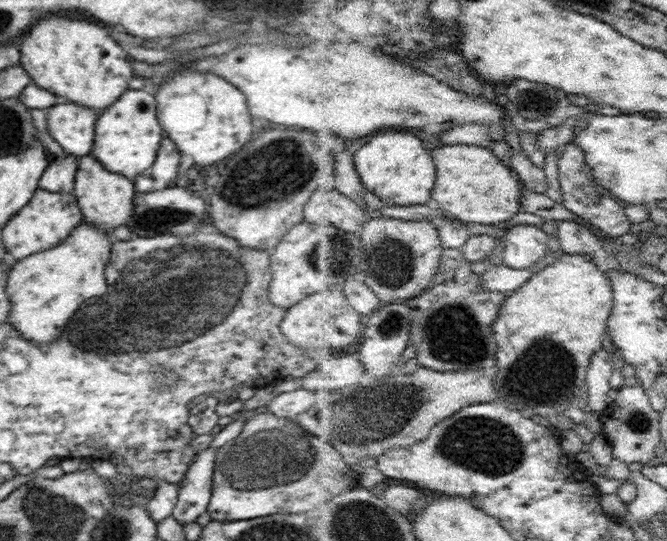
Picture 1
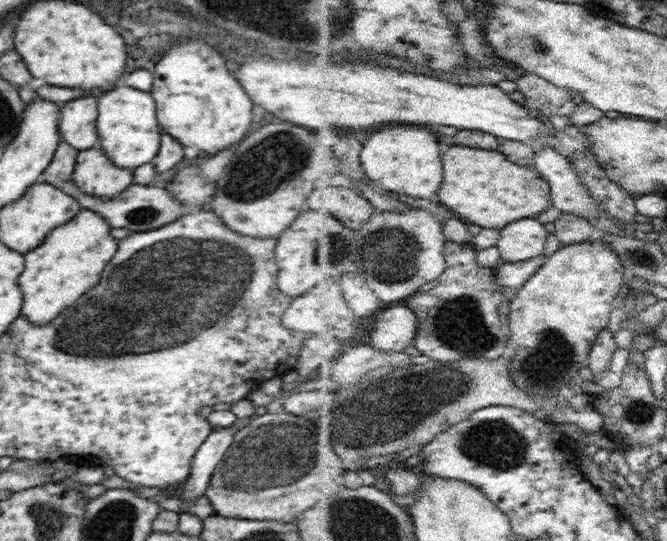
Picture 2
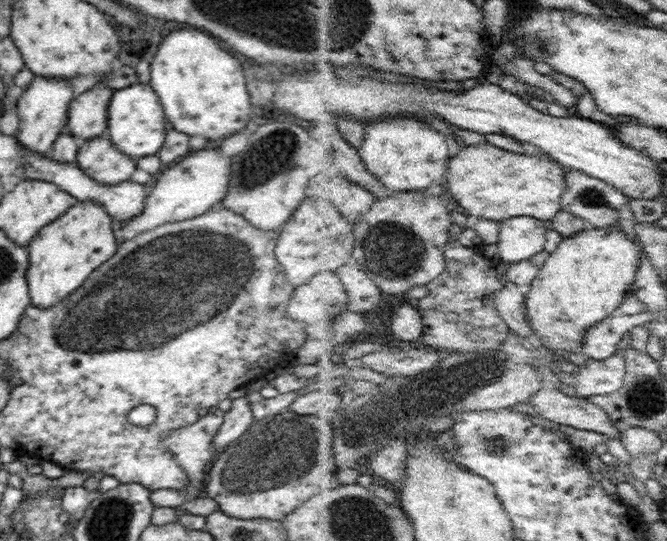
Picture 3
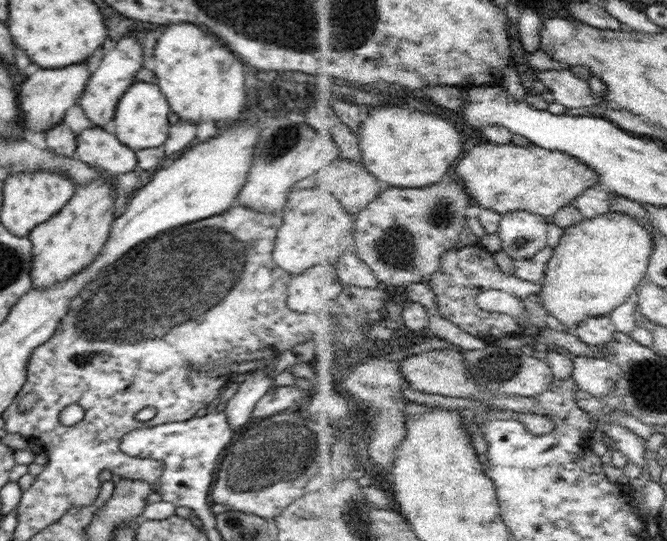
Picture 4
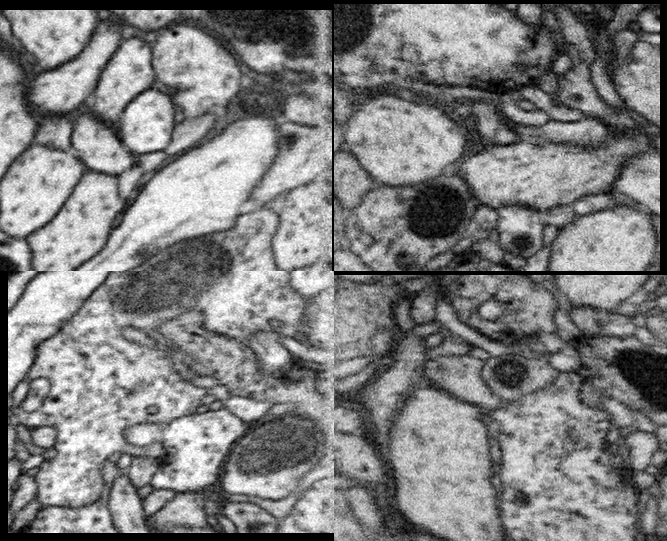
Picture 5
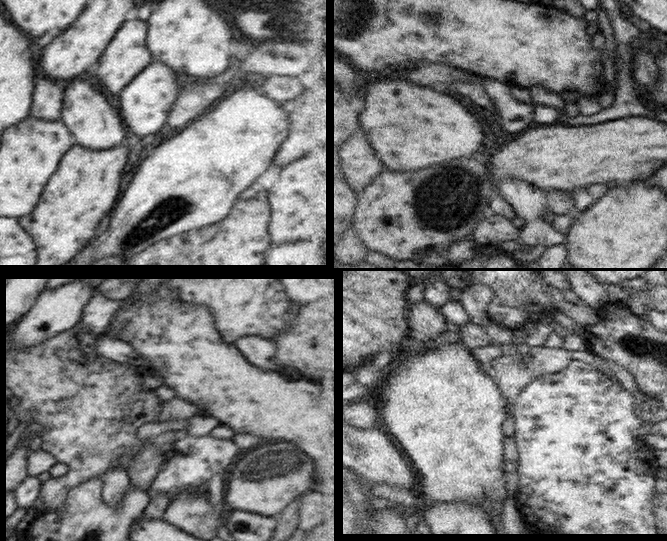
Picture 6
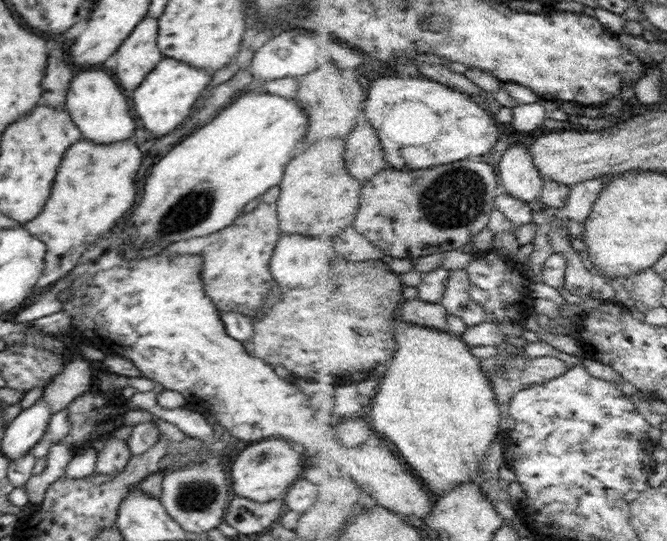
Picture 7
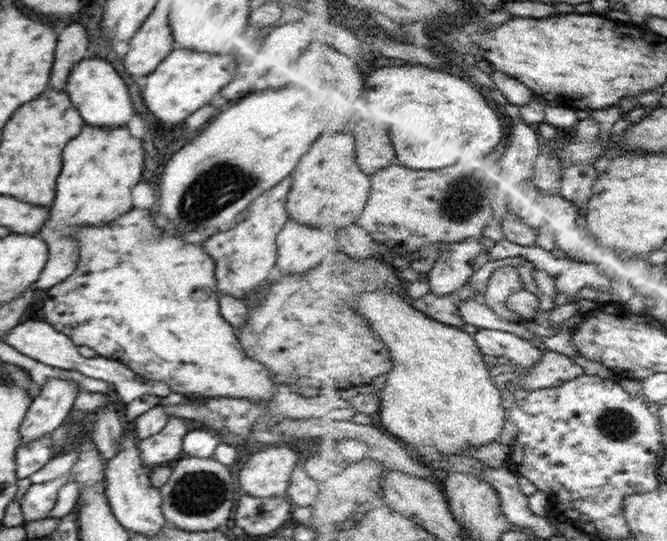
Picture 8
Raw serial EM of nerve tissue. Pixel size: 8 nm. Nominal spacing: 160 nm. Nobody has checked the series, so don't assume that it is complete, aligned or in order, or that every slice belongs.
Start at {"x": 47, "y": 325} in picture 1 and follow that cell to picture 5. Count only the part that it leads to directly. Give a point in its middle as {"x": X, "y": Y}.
{"x": 79, "y": 232}

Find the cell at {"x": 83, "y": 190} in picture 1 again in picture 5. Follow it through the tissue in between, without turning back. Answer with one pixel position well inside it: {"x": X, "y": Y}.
{"x": 101, "y": 151}

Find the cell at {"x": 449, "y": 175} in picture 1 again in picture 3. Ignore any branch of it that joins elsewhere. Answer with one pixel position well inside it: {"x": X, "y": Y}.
{"x": 495, "y": 185}

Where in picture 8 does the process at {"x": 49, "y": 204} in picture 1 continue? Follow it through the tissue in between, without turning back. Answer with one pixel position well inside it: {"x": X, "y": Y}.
{"x": 28, "y": 163}

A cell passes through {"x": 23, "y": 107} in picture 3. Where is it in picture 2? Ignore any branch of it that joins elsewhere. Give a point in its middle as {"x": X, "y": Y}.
{"x": 24, "y": 163}

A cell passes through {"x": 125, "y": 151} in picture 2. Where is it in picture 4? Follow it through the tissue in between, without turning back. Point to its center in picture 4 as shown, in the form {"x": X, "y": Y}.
{"x": 141, "y": 121}

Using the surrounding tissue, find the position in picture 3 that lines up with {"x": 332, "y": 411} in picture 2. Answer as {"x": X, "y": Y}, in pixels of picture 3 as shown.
{"x": 332, "y": 411}

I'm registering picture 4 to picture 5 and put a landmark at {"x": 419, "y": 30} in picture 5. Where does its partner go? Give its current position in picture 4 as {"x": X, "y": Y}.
{"x": 427, "y": 26}

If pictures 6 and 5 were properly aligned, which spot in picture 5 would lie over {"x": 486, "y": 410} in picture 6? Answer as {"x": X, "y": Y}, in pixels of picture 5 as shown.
{"x": 477, "y": 421}

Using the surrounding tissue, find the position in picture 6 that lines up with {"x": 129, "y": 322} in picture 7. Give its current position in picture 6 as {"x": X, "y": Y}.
{"x": 134, "y": 330}

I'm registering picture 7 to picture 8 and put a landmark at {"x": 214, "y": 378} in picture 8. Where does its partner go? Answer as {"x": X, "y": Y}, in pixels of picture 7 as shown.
{"x": 210, "y": 375}

